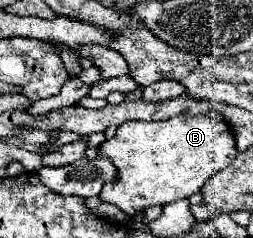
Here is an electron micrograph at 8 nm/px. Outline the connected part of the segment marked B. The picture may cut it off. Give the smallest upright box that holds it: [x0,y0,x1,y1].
[99,112,237,215]

